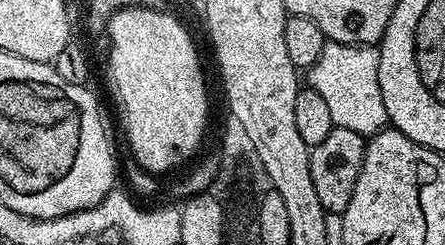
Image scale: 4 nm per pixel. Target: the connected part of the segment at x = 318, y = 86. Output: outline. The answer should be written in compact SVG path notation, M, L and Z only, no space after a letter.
M325 43L322 54L314 66L307 69L307 87L322 94L330 106L330 114L337 128L354 130L367 138L384 131L389 123L386 106L382 102L382 90L378 86L379 47L371 44Z

